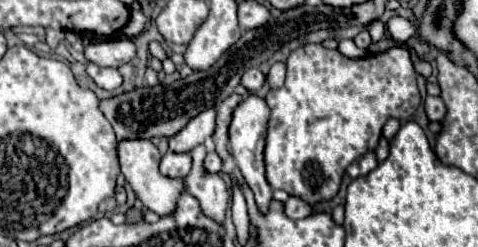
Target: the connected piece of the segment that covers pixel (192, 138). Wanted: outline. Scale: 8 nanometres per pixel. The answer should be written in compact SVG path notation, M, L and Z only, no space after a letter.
M208 108L200 112L200 116L192 118L176 136L172 136L170 142L170 152L190 152L194 146L202 144L206 136L214 134L214 116L216 110Z

